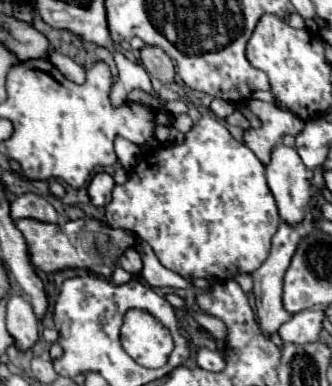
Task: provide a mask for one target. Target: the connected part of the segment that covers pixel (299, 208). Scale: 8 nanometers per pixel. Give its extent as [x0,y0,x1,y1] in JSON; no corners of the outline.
[267,144,311,222]

